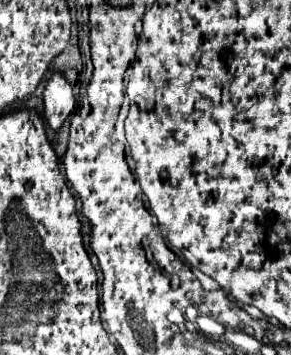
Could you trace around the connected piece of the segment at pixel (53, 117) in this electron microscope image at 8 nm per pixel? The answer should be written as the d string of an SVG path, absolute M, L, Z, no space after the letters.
M55 73L45 85L43 99L45 99L43 117L45 117L47 125L53 131L57 131L65 123L65 119L73 113L73 109L75 109L73 87L69 85L69 81L65 77Z

